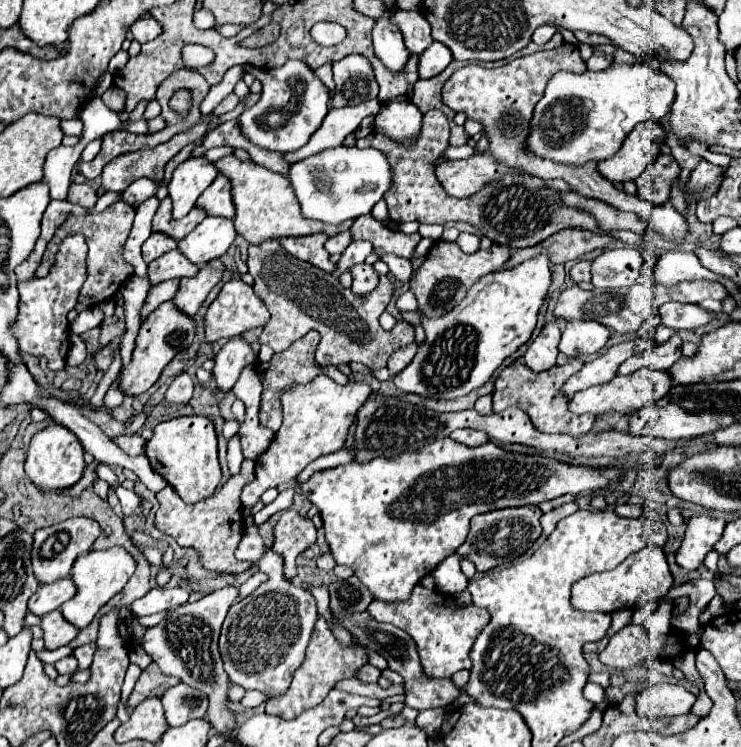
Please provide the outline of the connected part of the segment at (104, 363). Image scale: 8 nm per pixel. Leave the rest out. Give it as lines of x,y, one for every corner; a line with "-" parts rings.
107,345
107,347
103,347
101,351
95,353
93,355
93,359
95,359
95,367
97,367
97,371
105,371
107,367
109,367
109,363
111,363
111,345

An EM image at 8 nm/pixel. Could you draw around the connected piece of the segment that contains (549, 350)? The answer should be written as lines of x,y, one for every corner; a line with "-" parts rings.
557,321
547,323
539,337
529,345
527,353
523,355
523,363
533,371
533,373
541,373
541,371
549,371
551,367
555,367
555,359
557,359
557,345
561,339
561,329
557,325

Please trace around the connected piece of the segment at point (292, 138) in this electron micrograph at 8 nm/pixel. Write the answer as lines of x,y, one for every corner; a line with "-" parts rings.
289,59
281,67
269,71
249,67
249,73
253,73
261,81
263,91
259,101
239,117
245,137
269,151
287,153
303,147
309,137
321,127
329,111
329,89
319,81
309,65
297,59

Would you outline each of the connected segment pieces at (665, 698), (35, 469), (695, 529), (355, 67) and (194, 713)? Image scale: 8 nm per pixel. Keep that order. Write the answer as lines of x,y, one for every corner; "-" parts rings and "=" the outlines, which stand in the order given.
659,683
645,687
635,701
635,711
639,717
659,719
659,717
675,717
691,711
697,695
691,693
683,685
675,683
=
47,425
43,431
35,433
31,439
31,445
27,449
27,459
25,459
25,473
31,479
33,485
37,485
43,491
63,491
73,487
81,477
83,477
85,461
83,461
83,447
73,437
73,433
59,429
59,425
=
693,517
687,523
685,539
675,553
675,561
685,571
697,571
705,555
713,549
723,533
725,521
719,517
=
347,55
333,63
335,97
331,107
357,105
365,99
377,97
377,81
373,77
373,67
363,55
=
185,683
167,689
161,697
165,721
169,727
179,727
191,719
201,719
207,713
207,697

